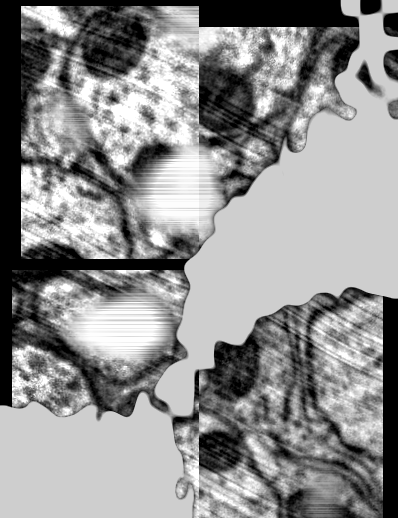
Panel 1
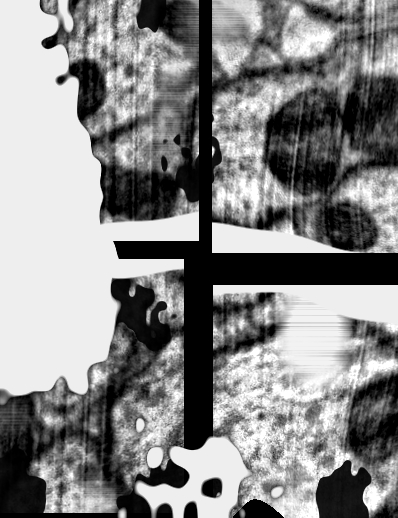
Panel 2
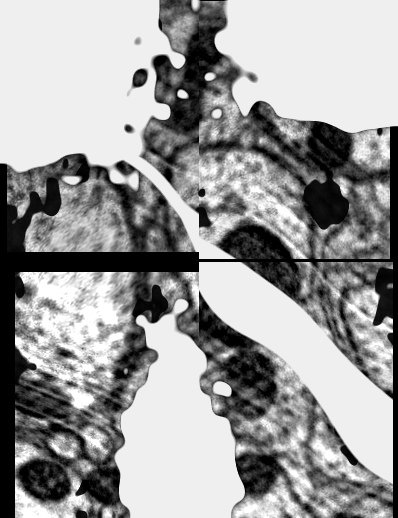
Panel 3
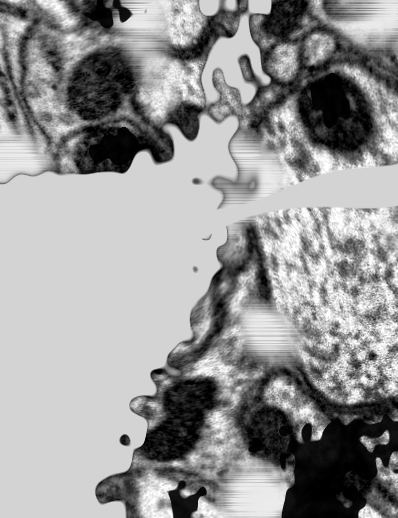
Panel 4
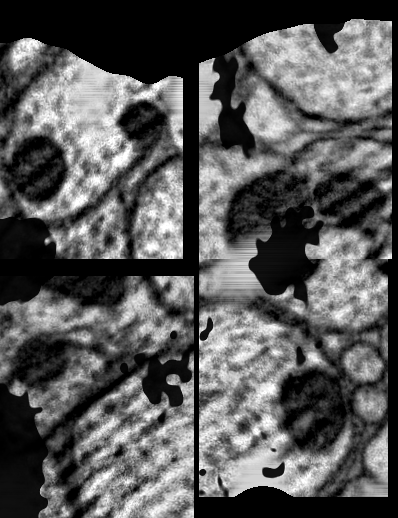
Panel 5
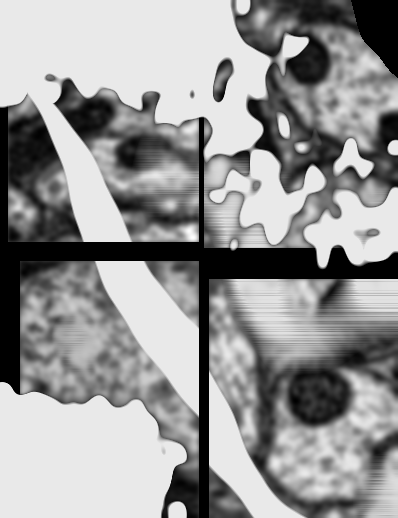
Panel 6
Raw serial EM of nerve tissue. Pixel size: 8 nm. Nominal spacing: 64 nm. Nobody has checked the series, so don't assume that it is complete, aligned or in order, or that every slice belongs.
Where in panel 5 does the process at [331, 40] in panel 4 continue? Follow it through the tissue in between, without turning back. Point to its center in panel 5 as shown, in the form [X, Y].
[371, 404]

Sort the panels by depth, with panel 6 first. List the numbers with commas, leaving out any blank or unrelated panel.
6, 2, 5, 4, 1, 3

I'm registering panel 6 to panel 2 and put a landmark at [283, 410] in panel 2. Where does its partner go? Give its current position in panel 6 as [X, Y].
[124, 389]

